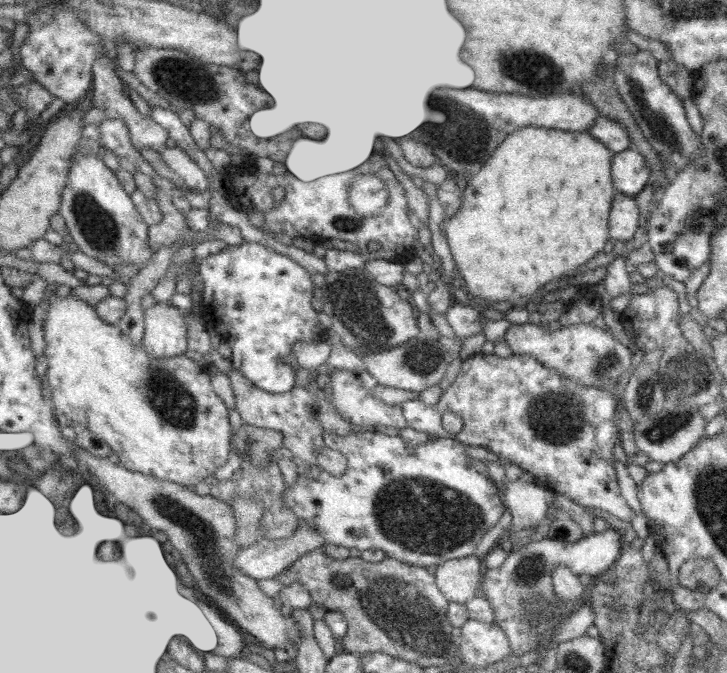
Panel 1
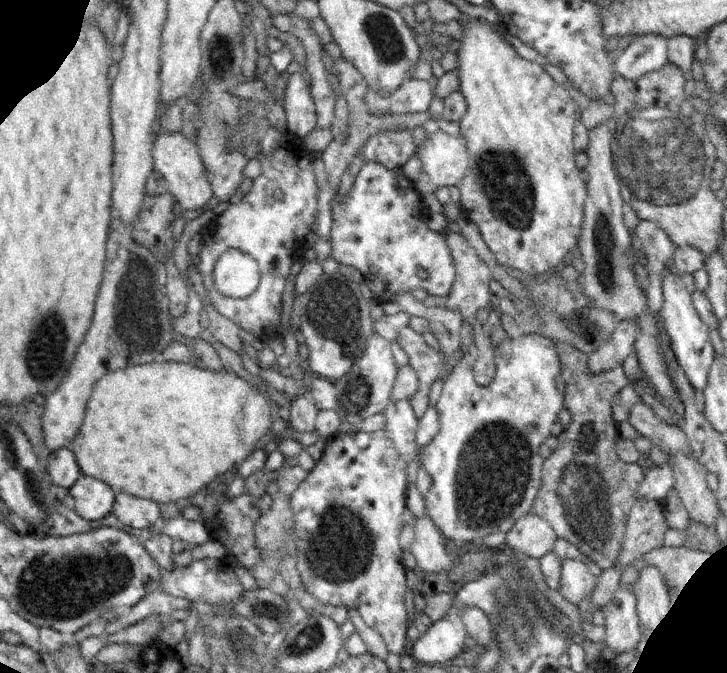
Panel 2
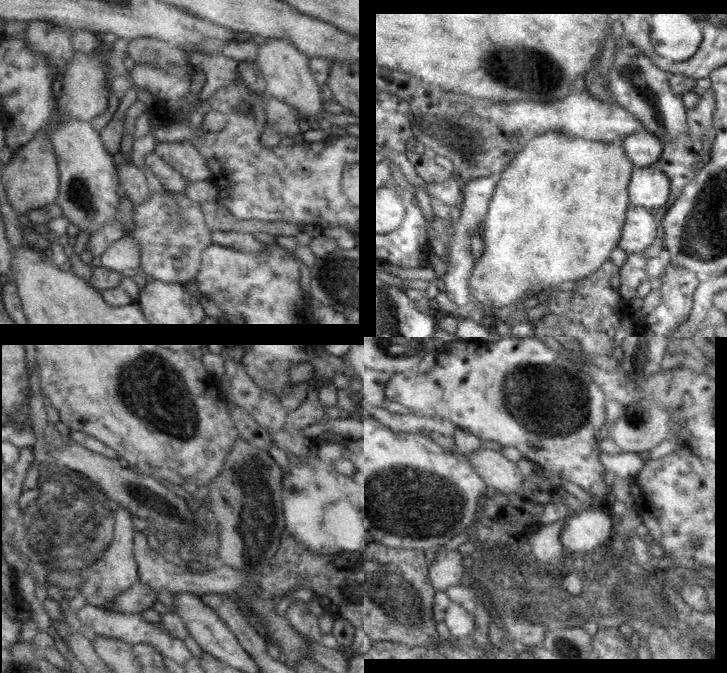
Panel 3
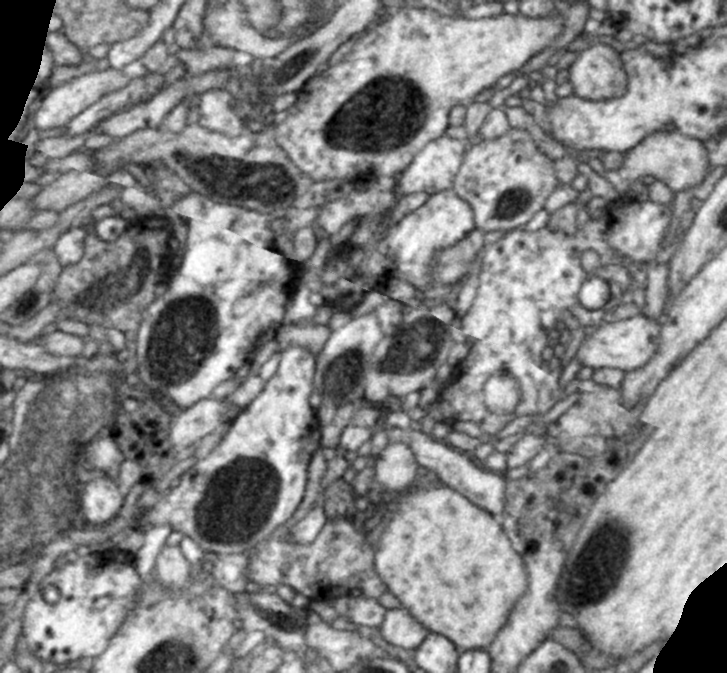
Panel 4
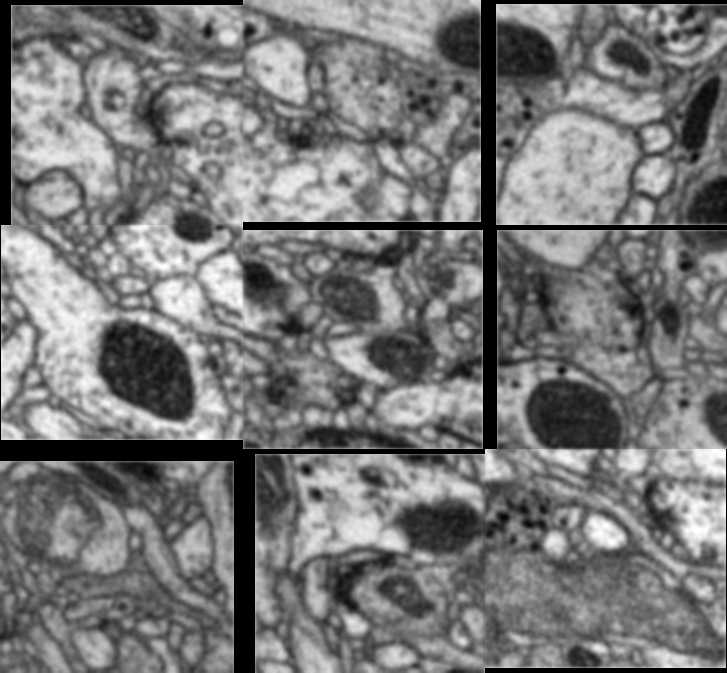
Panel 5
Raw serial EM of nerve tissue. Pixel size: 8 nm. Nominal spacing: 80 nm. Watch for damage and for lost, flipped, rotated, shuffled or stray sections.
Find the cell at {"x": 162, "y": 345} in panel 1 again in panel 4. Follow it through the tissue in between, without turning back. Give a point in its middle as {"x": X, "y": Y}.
{"x": 434, "y": 169}

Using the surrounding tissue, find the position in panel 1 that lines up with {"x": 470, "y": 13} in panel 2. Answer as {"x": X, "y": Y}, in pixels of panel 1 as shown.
{"x": 28, "y": 279}

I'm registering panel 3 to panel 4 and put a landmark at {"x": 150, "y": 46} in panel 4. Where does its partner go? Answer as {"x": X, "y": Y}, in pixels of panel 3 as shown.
{"x": 161, "y": 631}

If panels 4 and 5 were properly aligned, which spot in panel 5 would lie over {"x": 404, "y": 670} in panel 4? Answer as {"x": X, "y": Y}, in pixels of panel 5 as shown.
{"x": 675, "y": 203}

